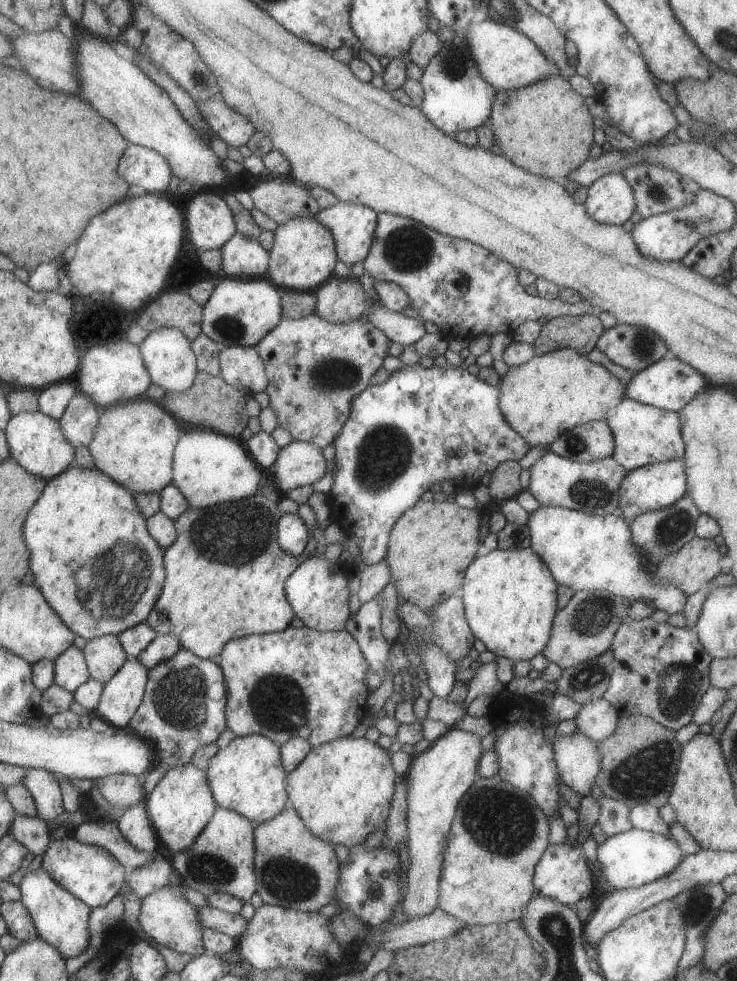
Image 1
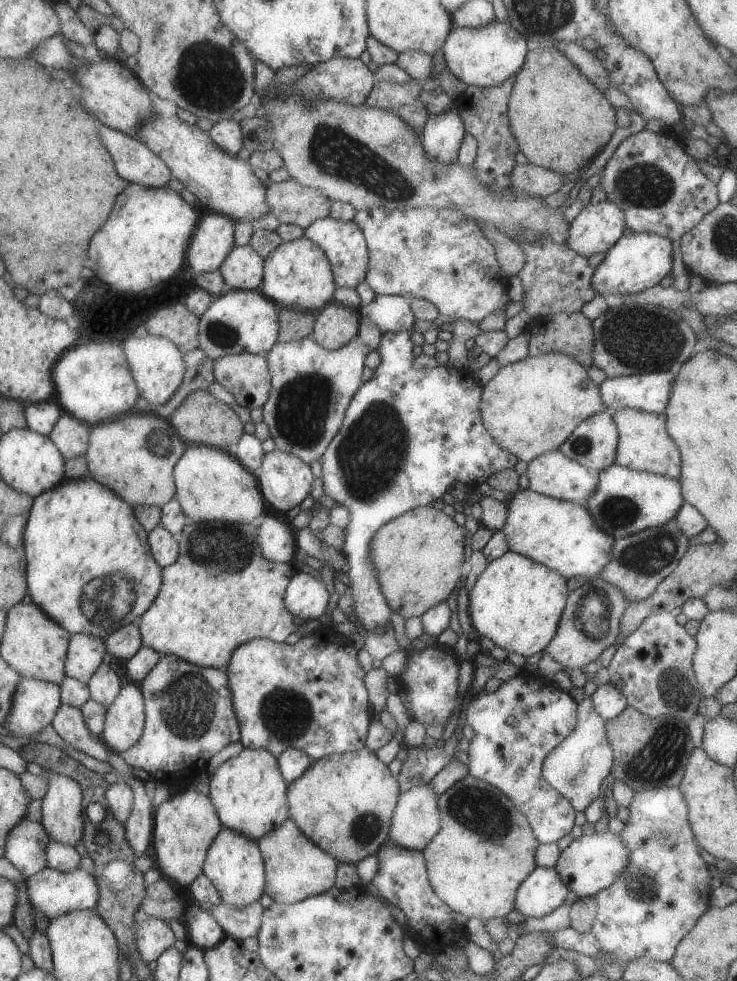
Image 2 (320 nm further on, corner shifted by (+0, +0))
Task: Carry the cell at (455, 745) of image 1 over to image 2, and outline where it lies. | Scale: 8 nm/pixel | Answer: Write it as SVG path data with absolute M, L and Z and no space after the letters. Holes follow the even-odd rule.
M427 785L400 792L390 818L387 842L404 848L422 848L438 831L437 796Z

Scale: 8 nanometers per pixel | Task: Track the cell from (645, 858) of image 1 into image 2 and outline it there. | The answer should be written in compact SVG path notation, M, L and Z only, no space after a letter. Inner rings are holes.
M610 831L580 835L559 853L554 869L561 882L578 899L594 897L602 888L609 886L618 872L628 863L628 850L620 838Z

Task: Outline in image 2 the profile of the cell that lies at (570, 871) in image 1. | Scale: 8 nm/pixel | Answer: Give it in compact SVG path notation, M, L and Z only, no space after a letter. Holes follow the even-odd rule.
M536 866L516 888L513 909L525 918L545 918L562 903L568 891L554 868Z

